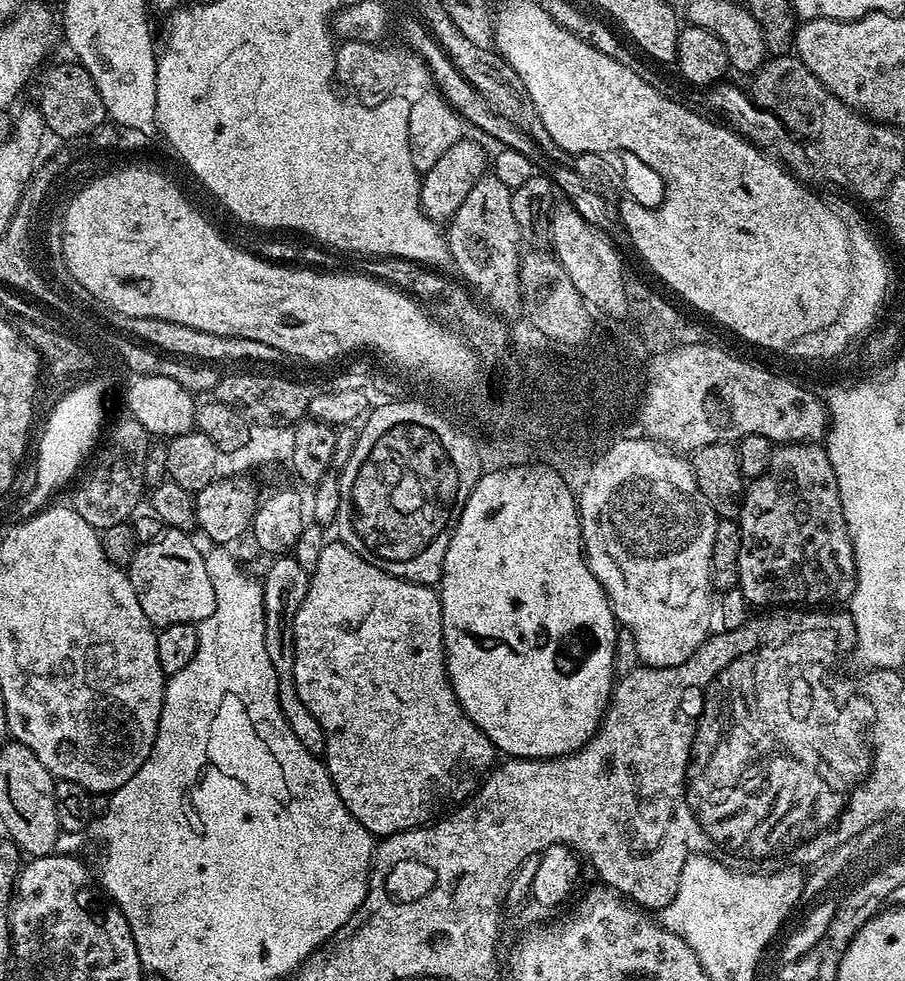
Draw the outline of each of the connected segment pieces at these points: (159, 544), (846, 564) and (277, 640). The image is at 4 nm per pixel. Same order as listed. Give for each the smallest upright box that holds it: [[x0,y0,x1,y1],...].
[[128,527,216,629],[738,442,856,610],[262,554,324,756]]

